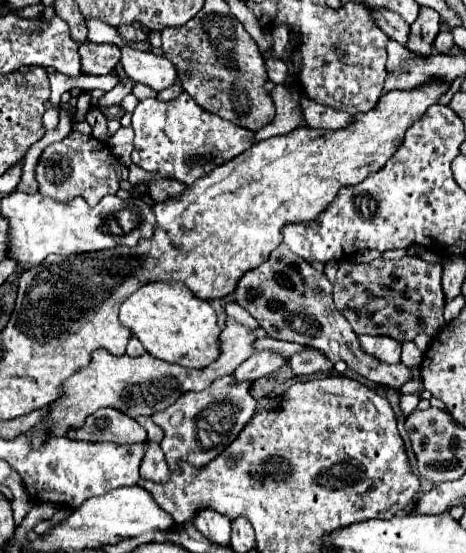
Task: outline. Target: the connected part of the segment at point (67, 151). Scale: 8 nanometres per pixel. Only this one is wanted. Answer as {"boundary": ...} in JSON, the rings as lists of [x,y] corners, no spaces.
{"boundary":[[[75,130],[65,140],[45,148],[35,172],[39,192],[43,196],[49,196],[57,202],[69,202],[75,196],[81,196],[89,206],[95,206],[107,194],[117,194],[121,188],[119,182],[127,178],[127,168],[121,166],[121,162],[117,162],[113,154],[109,154],[107,144]]]}

